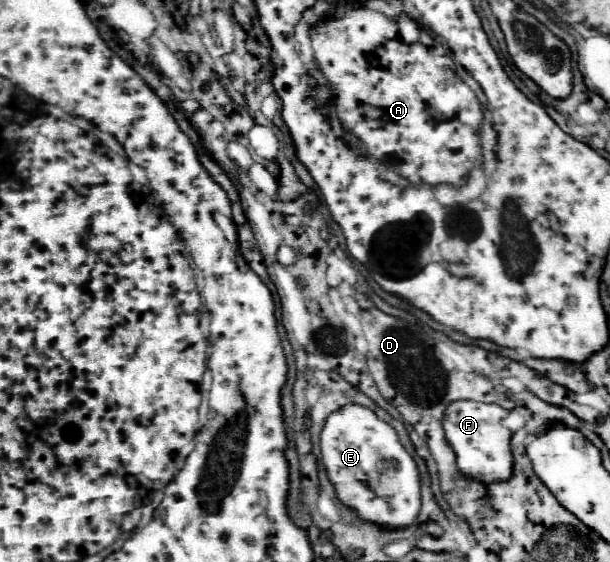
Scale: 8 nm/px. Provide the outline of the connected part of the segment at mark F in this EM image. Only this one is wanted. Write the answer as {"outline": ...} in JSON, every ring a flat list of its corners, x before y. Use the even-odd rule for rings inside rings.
{"outline":[[455,401,445,411,445,435,457,455,457,467,465,477,473,477,481,483,505,481,513,473,511,457,511,431,501,425,507,411,495,403,481,401]]}

